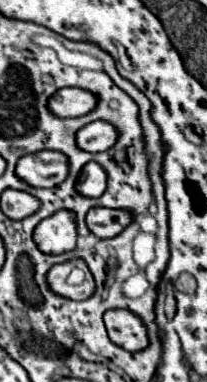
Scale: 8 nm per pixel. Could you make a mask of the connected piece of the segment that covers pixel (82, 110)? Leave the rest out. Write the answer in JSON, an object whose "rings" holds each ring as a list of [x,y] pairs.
{"rings":[[[63,87],[49,99],[49,109],[59,117],[81,117],[95,109],[99,97],[87,89]]]}

